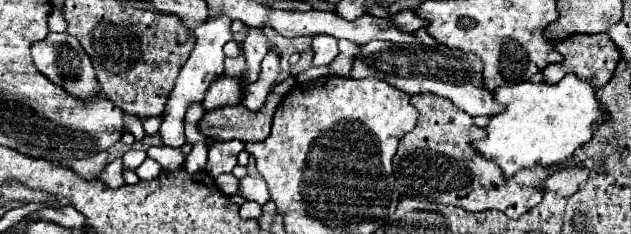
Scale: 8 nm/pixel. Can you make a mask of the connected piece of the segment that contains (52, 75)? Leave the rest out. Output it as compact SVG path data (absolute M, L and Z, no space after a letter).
M49 33L43 41L39 41L31 47L31 53L33 53L33 61L35 61L37 69L51 83L59 85L67 93L73 93L73 97L77 97L81 101L89 101L89 99L95 99L97 93L101 91L101 85L95 77L95 69L91 65L91 59L73 35L69 35L69 33Z

